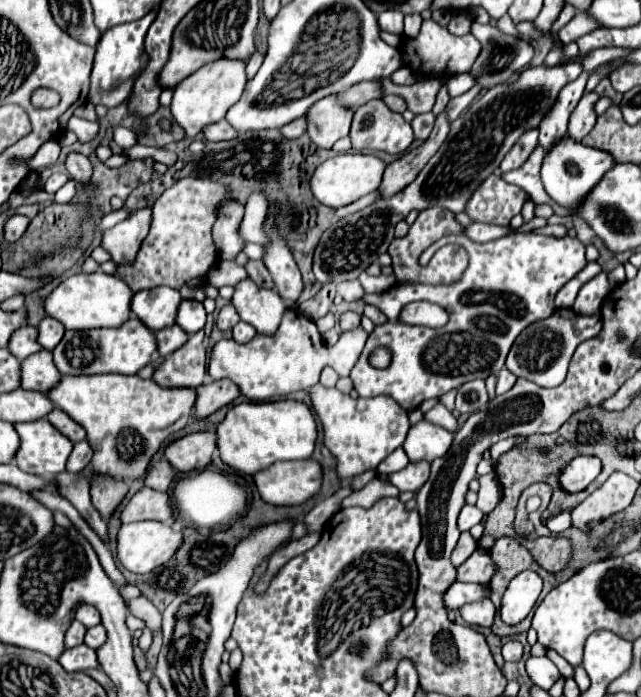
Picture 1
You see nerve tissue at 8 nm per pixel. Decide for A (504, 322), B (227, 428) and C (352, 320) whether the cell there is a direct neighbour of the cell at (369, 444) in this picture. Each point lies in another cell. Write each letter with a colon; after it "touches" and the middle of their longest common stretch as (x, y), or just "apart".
A: touches (387, 397)
B: touches (314, 413)
C: apart

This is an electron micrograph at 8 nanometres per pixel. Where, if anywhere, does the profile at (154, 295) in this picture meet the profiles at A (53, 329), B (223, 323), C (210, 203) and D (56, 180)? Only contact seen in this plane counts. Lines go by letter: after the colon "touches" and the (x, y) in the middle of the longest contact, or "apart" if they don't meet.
A: apart
B: apart
C: touches (158, 286)
D: apart

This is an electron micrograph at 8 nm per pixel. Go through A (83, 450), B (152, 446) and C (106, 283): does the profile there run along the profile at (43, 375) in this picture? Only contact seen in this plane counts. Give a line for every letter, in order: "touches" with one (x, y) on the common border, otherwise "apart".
A: apart
B: touches (55, 385)
C: apart

